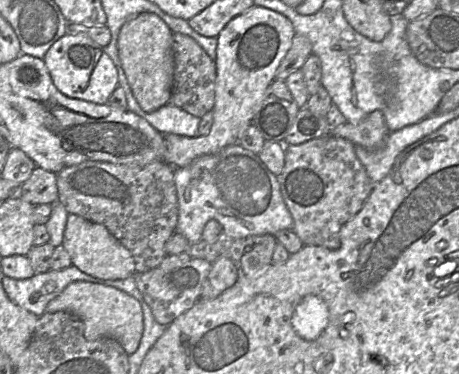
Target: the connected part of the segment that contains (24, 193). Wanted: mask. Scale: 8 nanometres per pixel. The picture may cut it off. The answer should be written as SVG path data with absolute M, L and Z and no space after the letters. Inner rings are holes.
M36 167L30 178L20 186L16 196L34 206L58 201L57 174Z

